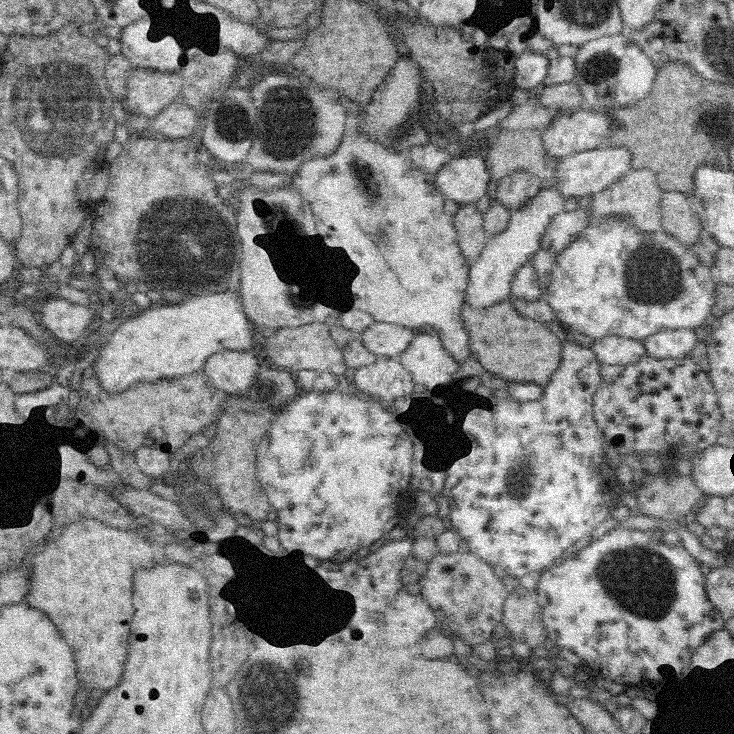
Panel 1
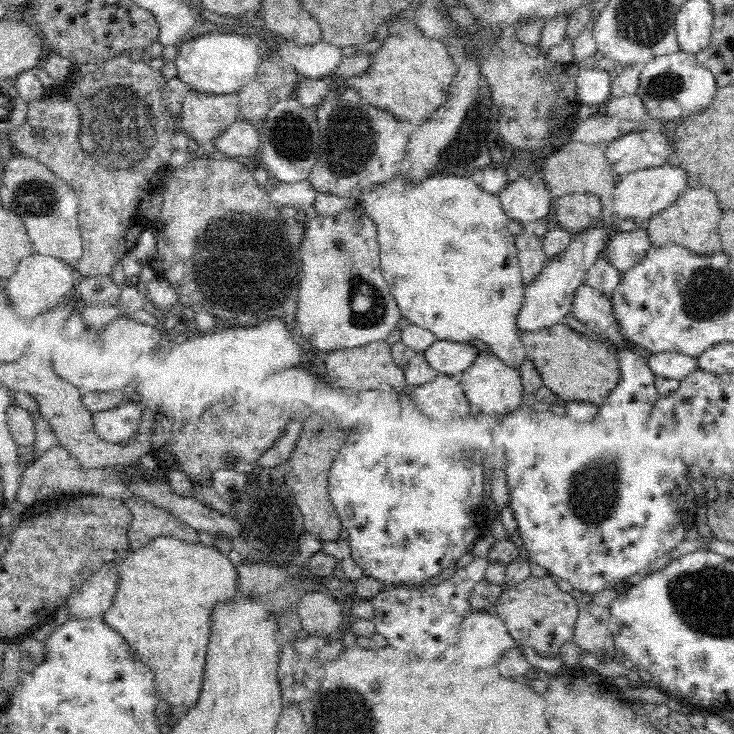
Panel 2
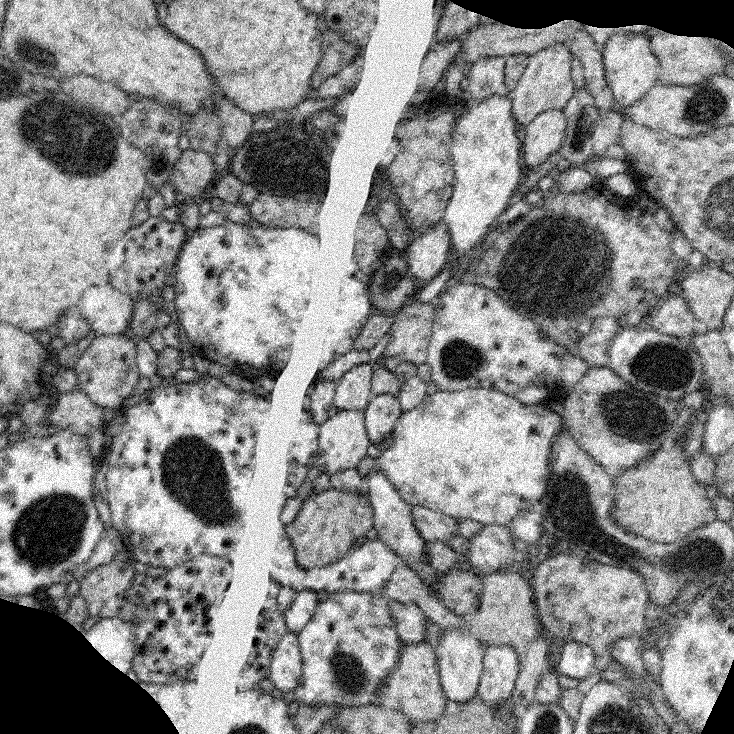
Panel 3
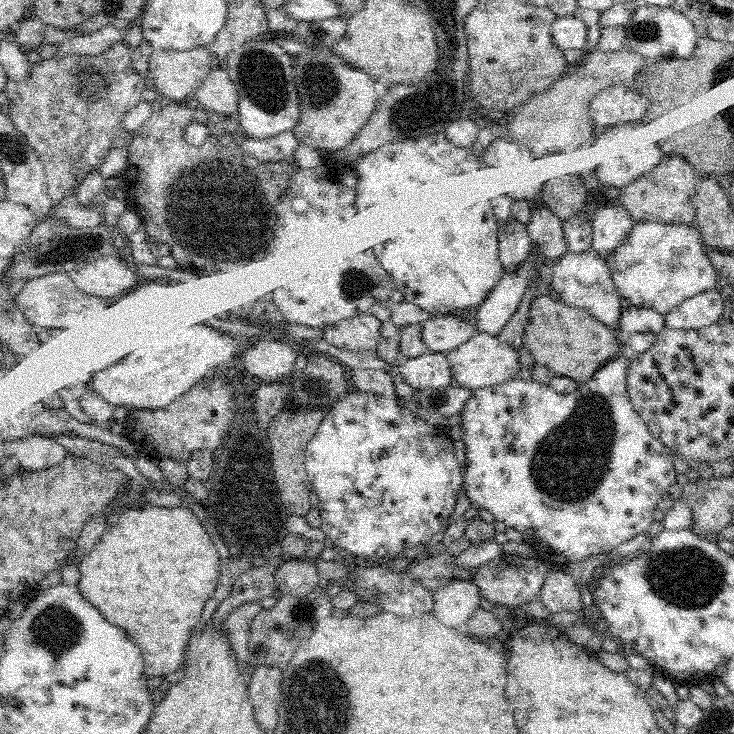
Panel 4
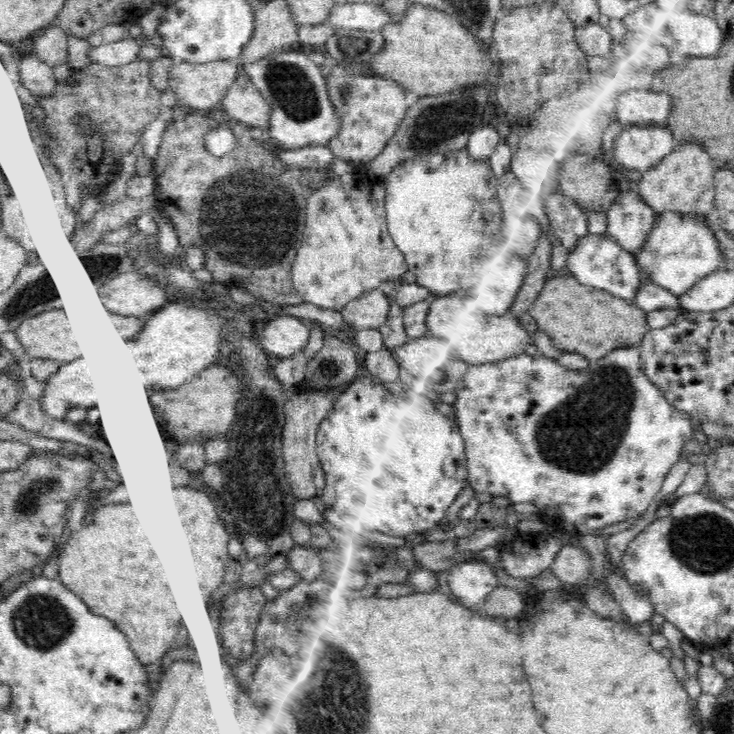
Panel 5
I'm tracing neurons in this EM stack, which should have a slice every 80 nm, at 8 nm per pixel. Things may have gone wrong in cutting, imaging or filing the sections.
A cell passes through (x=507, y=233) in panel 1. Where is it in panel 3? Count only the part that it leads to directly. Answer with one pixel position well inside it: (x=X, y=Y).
(x=393, y=522)

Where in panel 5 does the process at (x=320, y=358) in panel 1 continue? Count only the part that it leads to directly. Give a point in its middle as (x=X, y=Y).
(x=372, y=311)

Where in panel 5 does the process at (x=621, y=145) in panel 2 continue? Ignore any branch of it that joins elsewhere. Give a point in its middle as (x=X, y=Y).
(x=641, y=109)

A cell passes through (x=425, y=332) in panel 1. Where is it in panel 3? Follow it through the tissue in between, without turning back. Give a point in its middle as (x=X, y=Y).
(x=343, y=441)

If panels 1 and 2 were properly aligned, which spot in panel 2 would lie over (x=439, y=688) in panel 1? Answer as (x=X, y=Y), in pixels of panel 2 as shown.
(x=512, y=710)

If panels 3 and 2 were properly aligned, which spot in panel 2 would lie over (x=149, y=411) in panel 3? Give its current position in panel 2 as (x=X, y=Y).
(x=558, y=557)

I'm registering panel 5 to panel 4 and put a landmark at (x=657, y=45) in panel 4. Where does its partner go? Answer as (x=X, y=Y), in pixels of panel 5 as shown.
(x=677, y=45)

